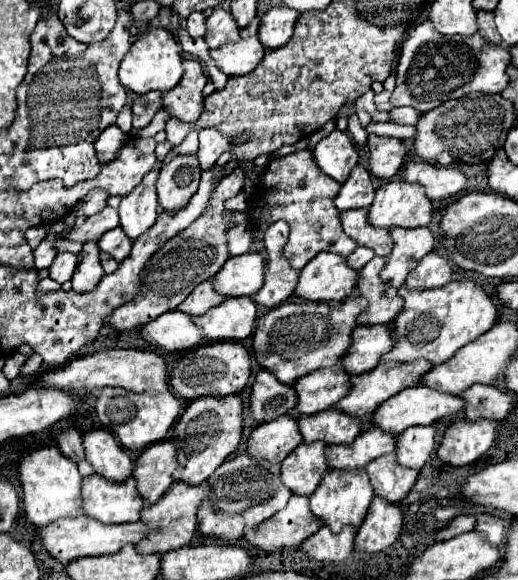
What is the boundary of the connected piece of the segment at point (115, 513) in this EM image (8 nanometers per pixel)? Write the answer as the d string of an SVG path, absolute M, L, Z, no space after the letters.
M98 474L84 478L82 500L86 514L106 524L136 522L146 504L134 478L116 484Z

